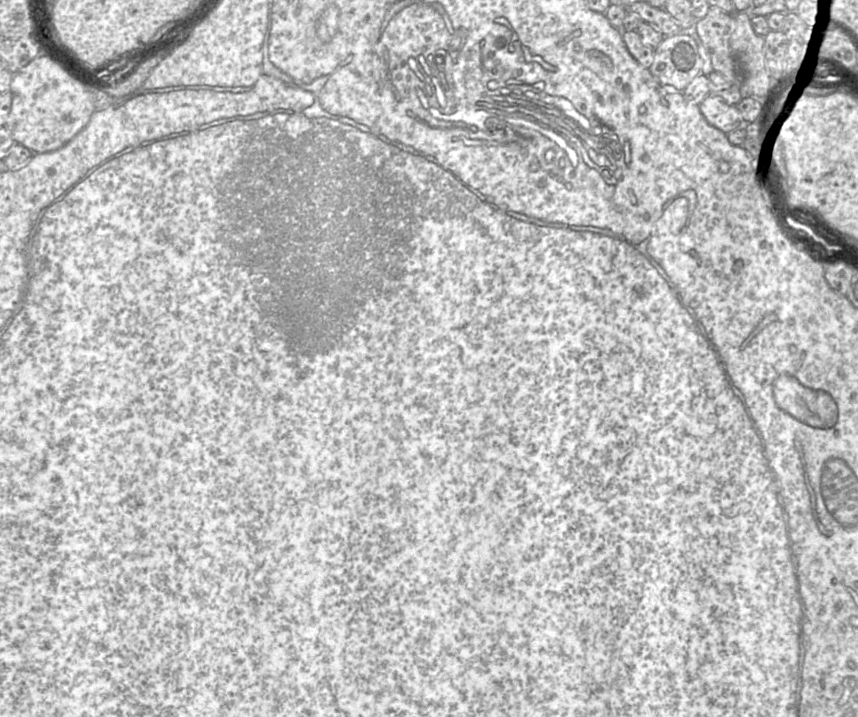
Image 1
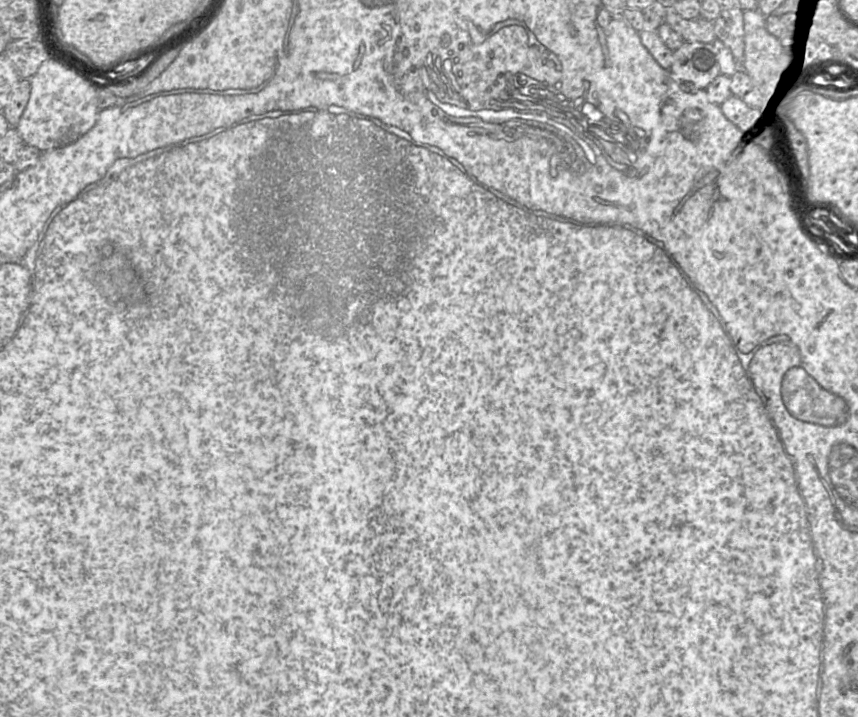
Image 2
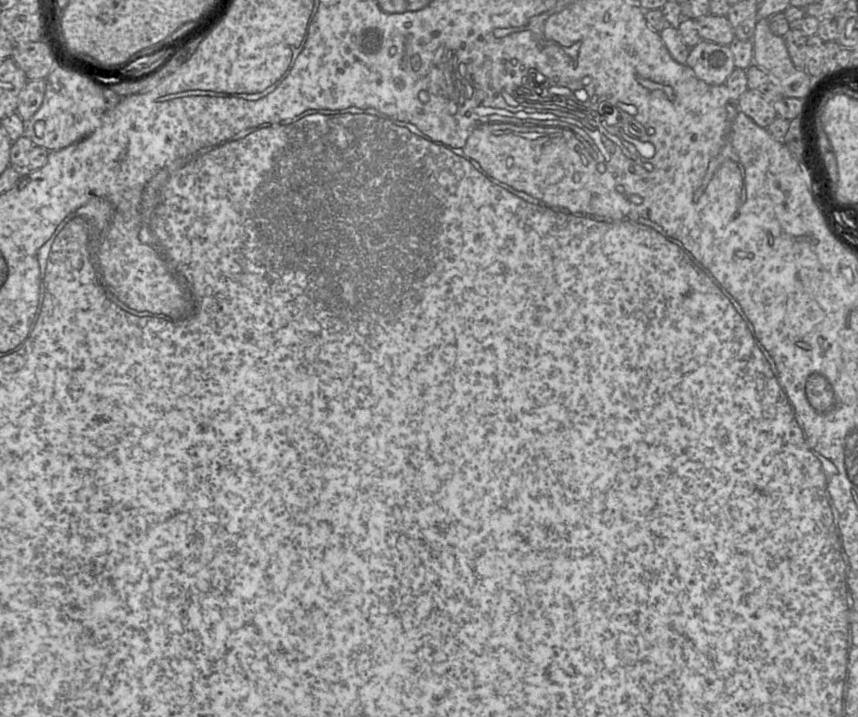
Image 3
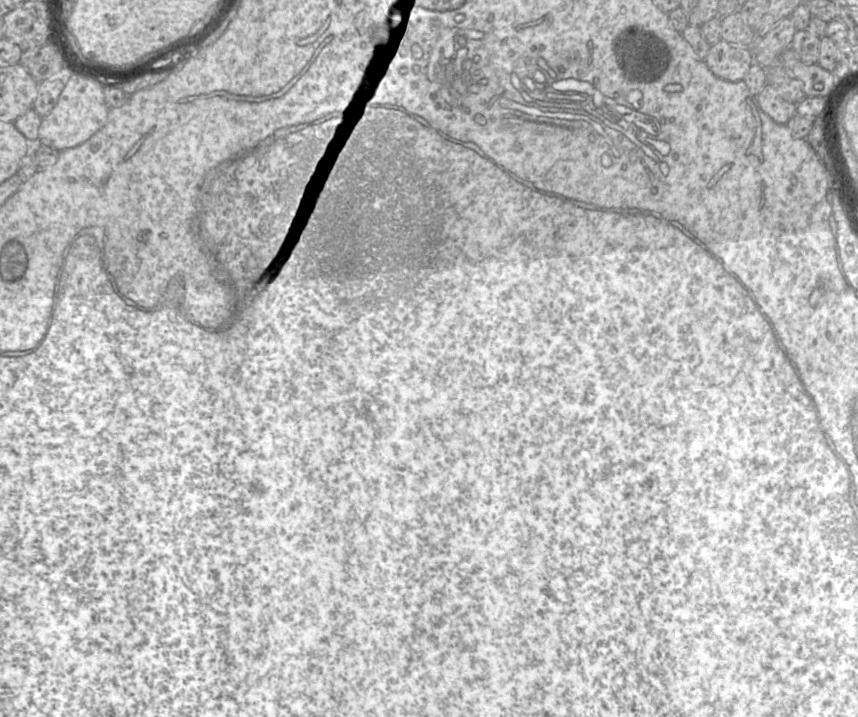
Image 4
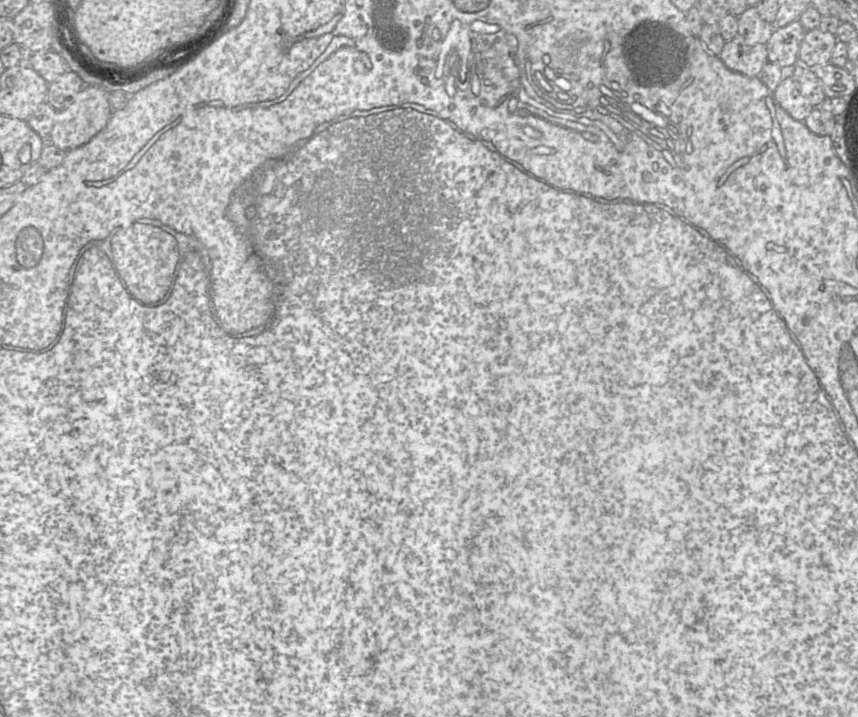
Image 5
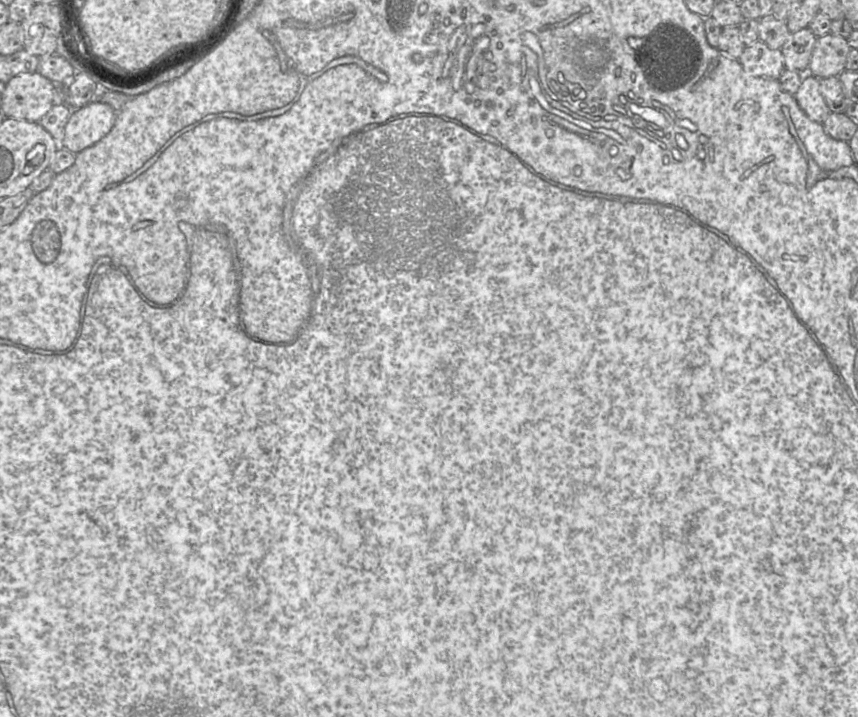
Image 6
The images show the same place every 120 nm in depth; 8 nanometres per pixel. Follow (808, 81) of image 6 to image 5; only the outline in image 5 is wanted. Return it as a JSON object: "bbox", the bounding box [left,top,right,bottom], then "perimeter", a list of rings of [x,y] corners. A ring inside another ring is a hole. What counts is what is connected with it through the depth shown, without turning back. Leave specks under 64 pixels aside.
{"bbox":[773,76,815,121],"perimeter":[[[784,76],[773,96],[780,108],[795,121],[805,120],[815,107],[802,94],[799,82],[791,76]]]}

